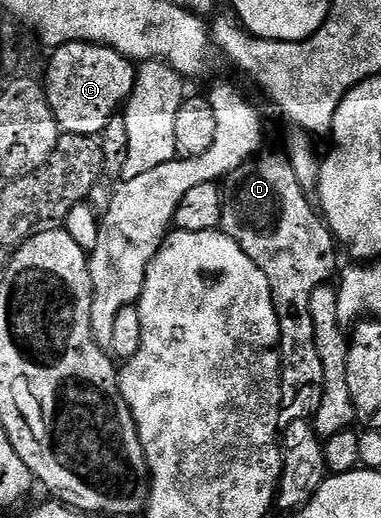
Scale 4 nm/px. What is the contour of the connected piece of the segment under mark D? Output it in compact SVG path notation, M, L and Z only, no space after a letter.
M261 154L252 162L236 168L229 173L227 183L223 188L223 201L221 204L221 226L220 231L225 232L231 239L239 245L247 254L247 258L251 258L251 262L255 262L255 266L259 266L259 270L263 270L263 274L267 274L267 282L273 291L273 305L277 311L279 318L279 330L281 331L281 410L285 414L316 414L319 410L319 402L323 402L323 390L325 383L323 382L323 358L319 358L319 350L315 346L315 322L311 322L311 294L315 294L315 290L321 284L330 283L334 279L335 273L338 271L337 251L339 245L329 230L329 225L319 215L318 209L309 205L310 197L303 190L303 186L299 186L299 178L295 178L295 170L291 170L288 155L281 156L265 156Z

